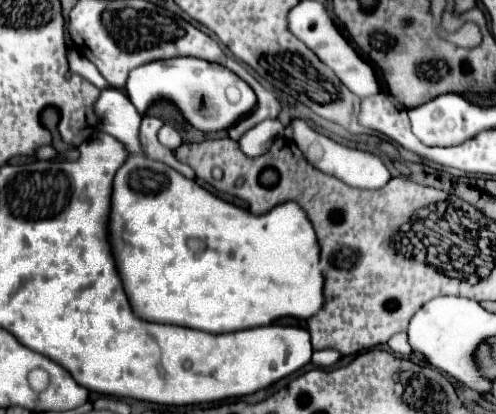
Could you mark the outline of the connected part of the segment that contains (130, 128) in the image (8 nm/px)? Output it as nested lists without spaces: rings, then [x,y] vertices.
[[[106,89],[106,93],[102,91],[94,109],[100,117],[100,131],[122,141],[140,141],[138,129],[142,117],[124,93],[118,93],[118,89]]]

